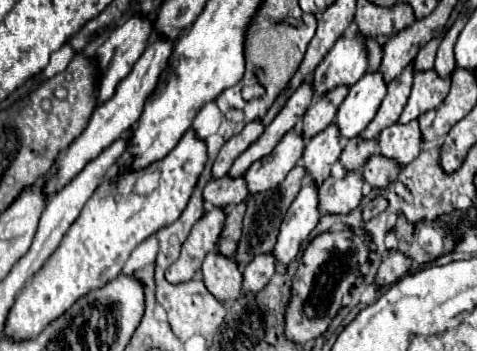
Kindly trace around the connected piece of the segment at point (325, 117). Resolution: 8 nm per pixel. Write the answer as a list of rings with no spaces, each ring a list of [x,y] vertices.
[[[338,87],[330,93],[326,93],[326,97],[320,97],[310,103],[310,107],[302,119],[302,137],[304,139],[310,139],[310,137],[322,133],[334,121],[336,111],[338,111],[340,103],[344,101],[346,93],[348,93],[348,87]]]

